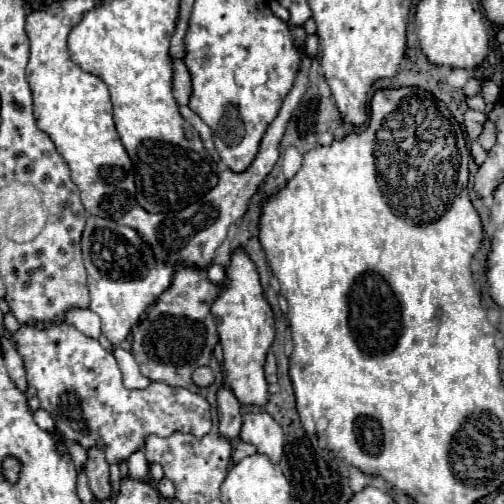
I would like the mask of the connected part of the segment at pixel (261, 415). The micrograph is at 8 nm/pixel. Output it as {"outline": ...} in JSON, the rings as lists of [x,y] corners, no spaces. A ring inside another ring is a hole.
{"outline":[[[248,412],[244,416],[240,438],[266,454],[272,464],[278,464],[284,454],[284,432],[268,412]]]}

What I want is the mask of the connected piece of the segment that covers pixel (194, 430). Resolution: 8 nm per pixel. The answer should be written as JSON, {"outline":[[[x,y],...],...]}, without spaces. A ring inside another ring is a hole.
{"outline":[[[66,322],[52,324],[46,330],[32,330],[28,326],[22,326],[14,334],[14,340],[16,340],[18,354],[24,360],[28,384],[36,390],[36,396],[40,398],[40,408],[52,416],[56,428],[68,440],[78,442],[84,450],[90,450],[94,446],[102,448],[108,454],[110,464],[126,462],[136,450],[144,448],[146,438],[150,434],[170,436],[174,432],[188,432],[194,436],[204,436],[212,428],[210,404],[204,396],[194,394],[186,388],[172,388],[164,382],[152,382],[144,390],[128,390],[122,384],[122,372],[112,352],[104,350],[98,340],[84,336],[82,332],[78,332],[74,326]]]}

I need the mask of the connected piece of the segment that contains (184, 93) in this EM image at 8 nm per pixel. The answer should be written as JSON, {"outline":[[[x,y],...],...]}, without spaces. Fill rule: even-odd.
{"outline":[[[174,60],[174,96],[180,104],[188,104],[192,94],[192,78],[184,62]]]}

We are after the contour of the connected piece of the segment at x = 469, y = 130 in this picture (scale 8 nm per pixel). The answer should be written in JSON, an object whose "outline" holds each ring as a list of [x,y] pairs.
{"outline":[[[466,110],[464,112],[464,126],[466,126],[466,134],[476,140],[482,132],[482,126],[484,126],[484,120],[486,120],[486,114],[482,112],[476,112],[476,110]]]}

